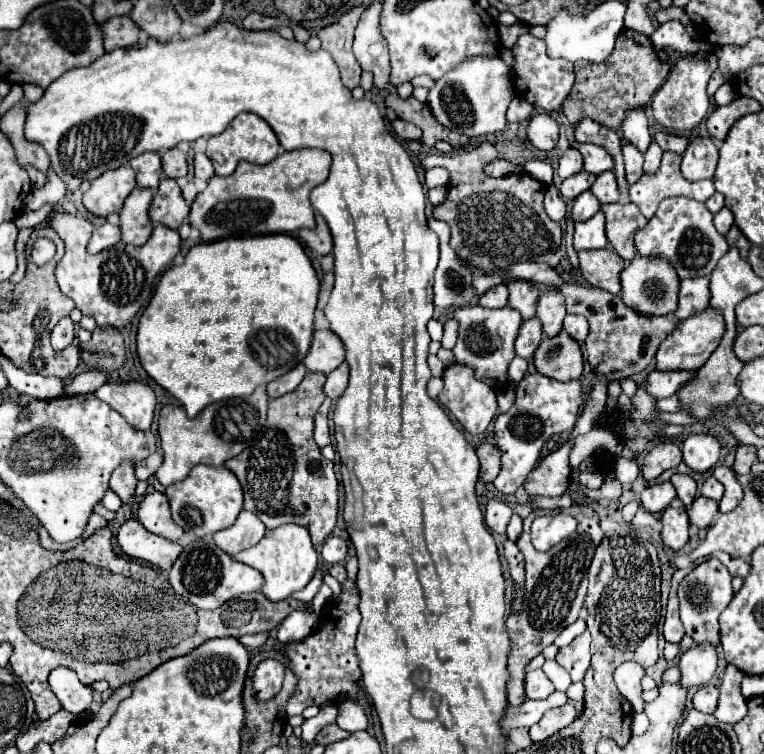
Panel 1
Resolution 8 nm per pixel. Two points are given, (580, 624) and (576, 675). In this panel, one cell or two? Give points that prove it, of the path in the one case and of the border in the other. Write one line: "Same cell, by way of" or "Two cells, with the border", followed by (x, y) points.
Two cells, with the border (559, 648), (569, 646), (577, 636), (587, 631)

